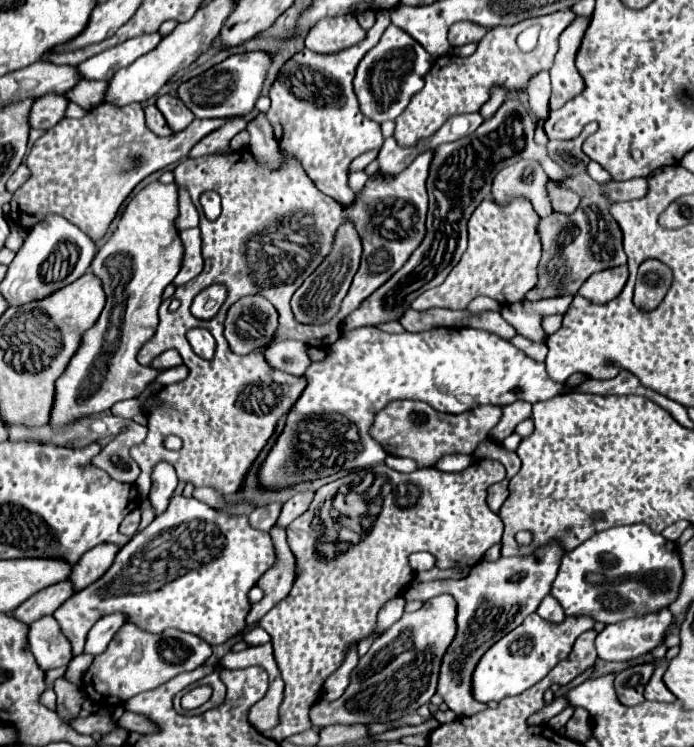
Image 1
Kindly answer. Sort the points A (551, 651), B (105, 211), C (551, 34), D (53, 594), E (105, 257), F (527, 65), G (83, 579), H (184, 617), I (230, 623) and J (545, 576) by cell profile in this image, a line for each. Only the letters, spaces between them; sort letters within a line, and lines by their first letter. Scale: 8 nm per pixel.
A
B
C F
D
E
G
H I
J

